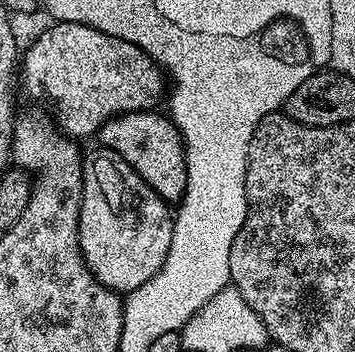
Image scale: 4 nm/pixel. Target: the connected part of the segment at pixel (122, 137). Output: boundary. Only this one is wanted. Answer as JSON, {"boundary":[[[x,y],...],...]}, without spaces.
{"boundary":[[[141,111],[111,117],[100,128],[99,144],[105,149],[112,149],[138,176],[154,190],[163,201],[179,203],[186,191],[186,159],[184,158],[184,140],[176,125],[163,112]]]}

